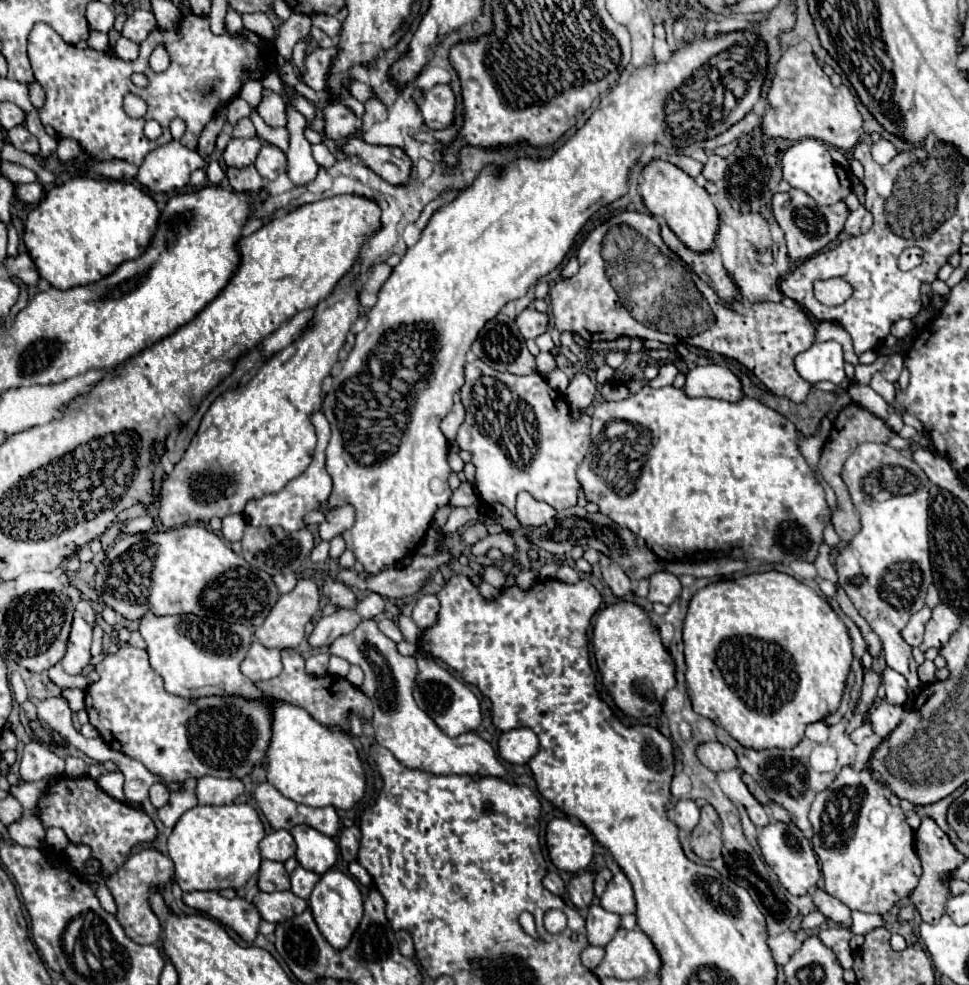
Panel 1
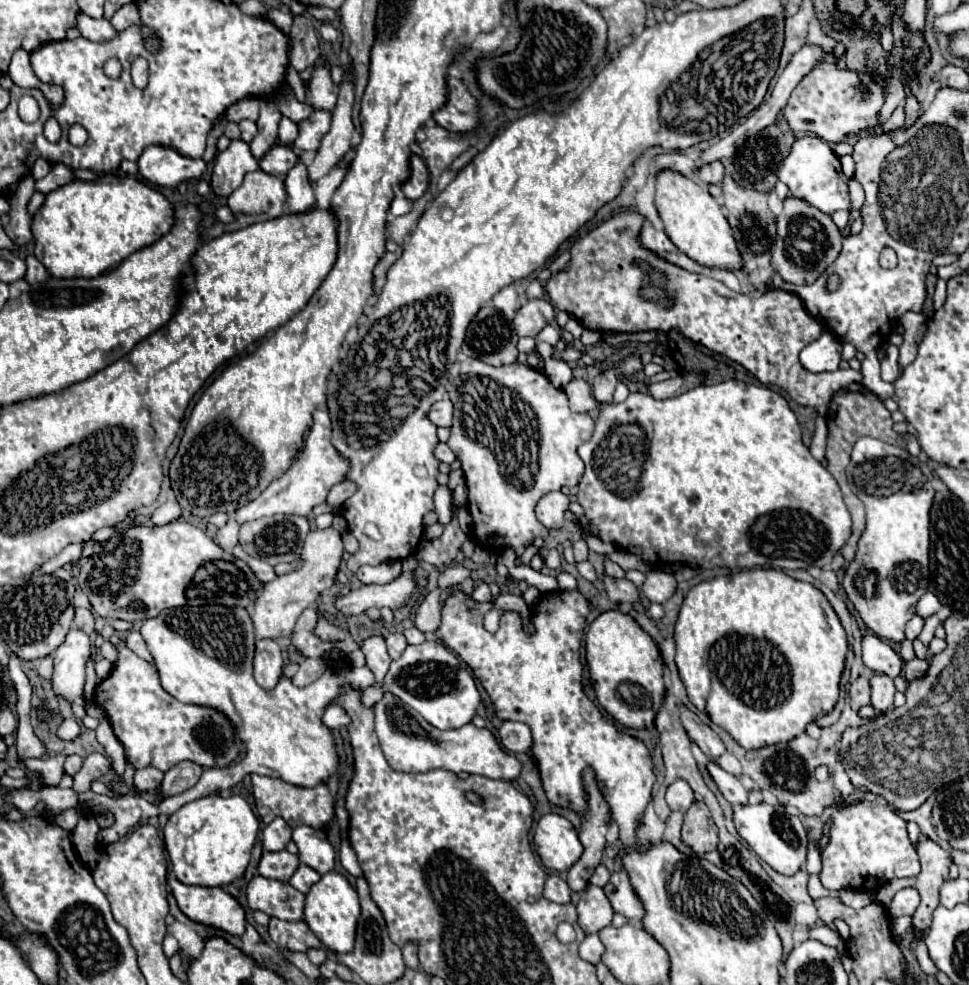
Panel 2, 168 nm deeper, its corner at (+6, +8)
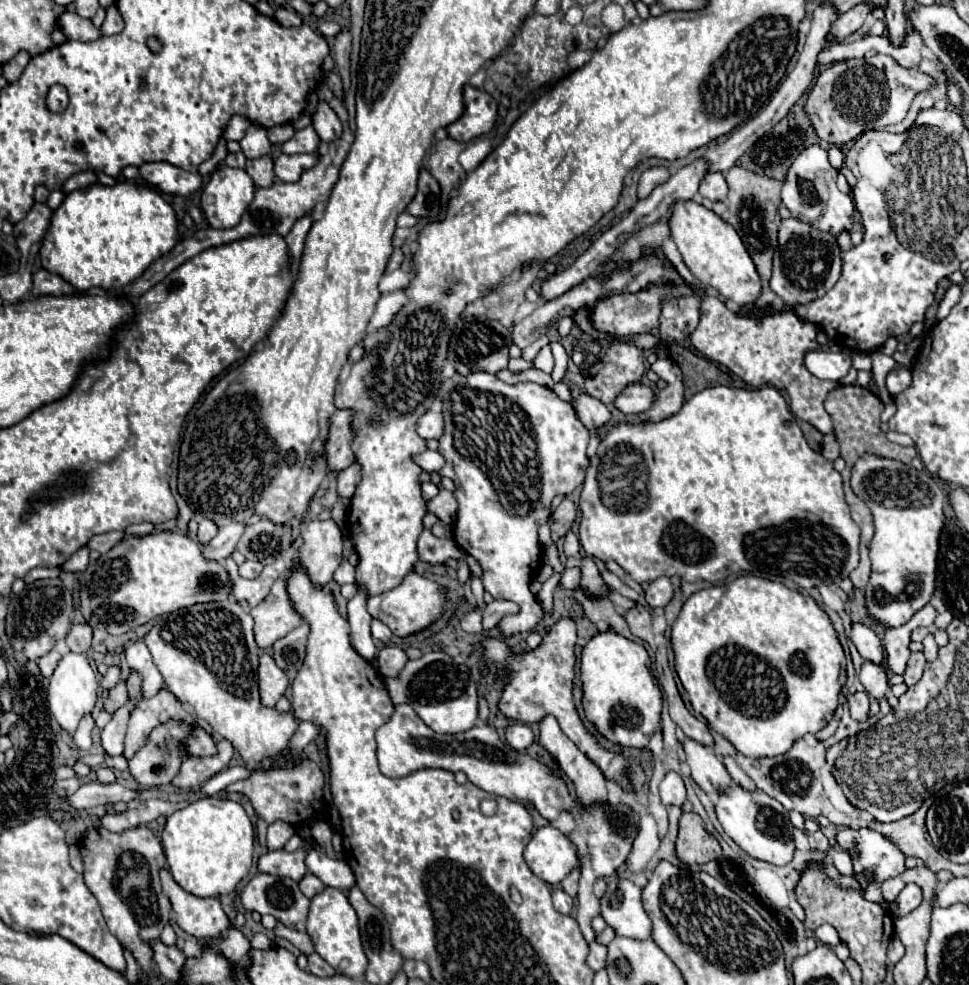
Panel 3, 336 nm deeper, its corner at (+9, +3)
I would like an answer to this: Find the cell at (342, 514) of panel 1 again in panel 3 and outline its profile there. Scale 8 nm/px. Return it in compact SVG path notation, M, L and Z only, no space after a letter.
M354 461L350 467L338 473L338 493L344 499L350 499L360 483L360 465Z

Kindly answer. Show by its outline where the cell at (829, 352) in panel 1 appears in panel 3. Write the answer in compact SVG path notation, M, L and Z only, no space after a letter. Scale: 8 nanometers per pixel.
M810 351L806 355L806 367L812 375L818 379L830 379L830 381L840 381L842 377L848 375L852 367L852 351Z

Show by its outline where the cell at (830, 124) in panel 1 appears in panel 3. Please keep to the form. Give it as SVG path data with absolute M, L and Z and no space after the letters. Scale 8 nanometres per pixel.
M874 55L870 59L838 61L824 69L806 101L806 113L820 139L832 145L844 145L858 139L864 131L900 123L916 93L928 89L932 77L898 65L888 55Z

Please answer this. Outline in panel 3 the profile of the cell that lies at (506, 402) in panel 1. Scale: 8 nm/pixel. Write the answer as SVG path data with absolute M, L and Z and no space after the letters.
M484 371L470 373L468 377L456 373L442 385L442 415L444 435L438 439L438 451L452 465L460 487L454 491L458 501L458 513L452 527L454 541L480 563L484 589L494 599L514 601L520 607L516 615L504 615L498 621L502 635L512 637L516 633L530 633L544 617L536 595L530 591L530 581L542 565L538 527L548 521L552 499L558 493L572 493L584 483L588 469L588 429L576 417L572 403L560 401L552 389L532 381L508 385Z

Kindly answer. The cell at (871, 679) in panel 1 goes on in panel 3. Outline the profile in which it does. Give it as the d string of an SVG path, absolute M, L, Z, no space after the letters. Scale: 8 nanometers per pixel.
M854 693L848 699L848 705L850 705L852 719L866 721L870 717L870 699L868 699L868 693Z

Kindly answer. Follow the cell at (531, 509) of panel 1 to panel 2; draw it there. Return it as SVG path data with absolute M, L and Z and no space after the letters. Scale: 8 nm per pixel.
M551 492L551 494L545 494L539 502L537 502L537 508L535 508L535 514L539 518L539 522L549 528L549 530L557 530L557 528L563 528L565 526L565 510L567 510L567 504L569 504L569 498L561 492Z

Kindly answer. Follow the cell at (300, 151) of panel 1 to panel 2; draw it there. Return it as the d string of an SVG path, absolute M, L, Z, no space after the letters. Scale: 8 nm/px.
M301 156L297 160L297 164L285 176L285 192L287 192L289 212L305 212L311 206L315 206L307 166L303 164Z

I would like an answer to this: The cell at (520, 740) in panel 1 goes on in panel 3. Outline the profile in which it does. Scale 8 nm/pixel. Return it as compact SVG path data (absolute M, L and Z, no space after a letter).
M514 723L514 725L508 725L506 739L508 739L508 745L512 749L524 751L526 747L530 747L534 743L534 733L532 733L530 725L526 725L526 723Z

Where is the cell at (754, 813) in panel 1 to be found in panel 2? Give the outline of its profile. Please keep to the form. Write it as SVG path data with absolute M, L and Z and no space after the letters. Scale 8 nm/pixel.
M717 764L707 766L709 774L713 776L715 784L719 786L721 794L731 802L731 804L741 804L745 806L748 803L748 795L752 790L756 790L755 782L749 777L731 776Z

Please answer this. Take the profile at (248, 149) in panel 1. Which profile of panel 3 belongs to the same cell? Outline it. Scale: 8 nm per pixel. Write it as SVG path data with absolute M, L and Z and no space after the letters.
M220 165L202 191L200 207L204 219L214 229L230 229L240 223L242 213L254 197L254 181L242 169Z

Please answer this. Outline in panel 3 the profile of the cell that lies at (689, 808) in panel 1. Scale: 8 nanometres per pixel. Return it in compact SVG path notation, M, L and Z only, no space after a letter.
M676 771L666 773L664 781L660 783L660 797L664 805L676 805L676 807L682 807L682 803L686 801L686 787Z

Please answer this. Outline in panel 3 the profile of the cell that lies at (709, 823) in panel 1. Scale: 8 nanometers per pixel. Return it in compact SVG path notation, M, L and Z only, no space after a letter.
M682 813L676 855L684 865L702 865L720 857L720 843L704 829L700 815Z

